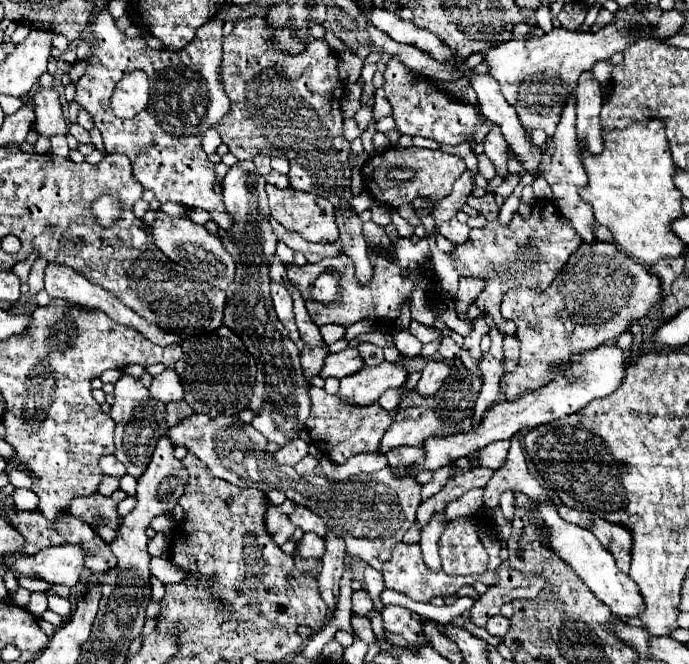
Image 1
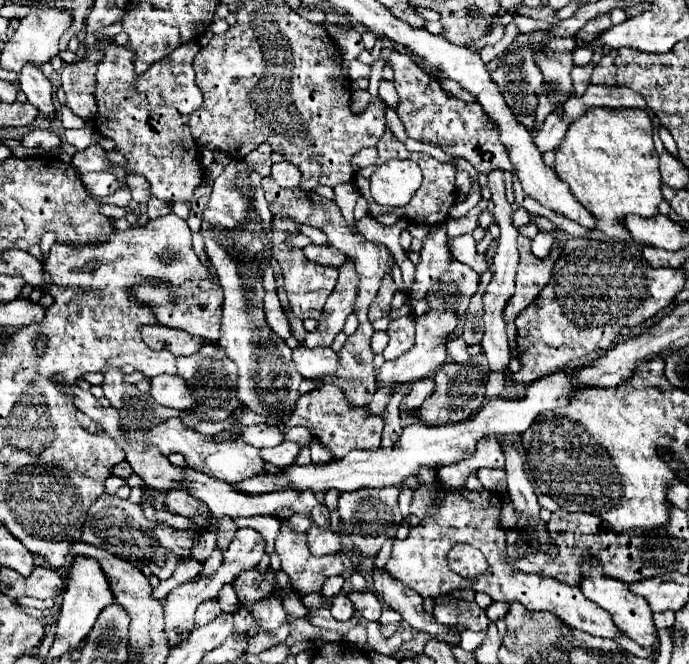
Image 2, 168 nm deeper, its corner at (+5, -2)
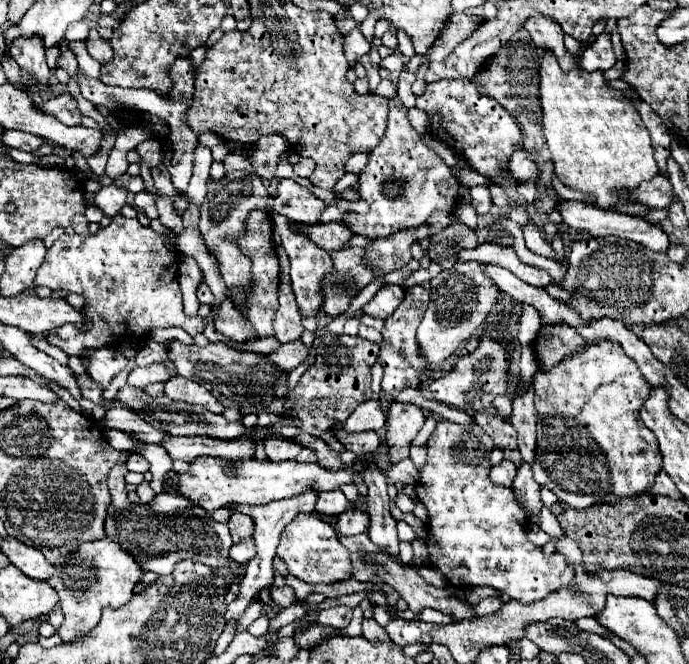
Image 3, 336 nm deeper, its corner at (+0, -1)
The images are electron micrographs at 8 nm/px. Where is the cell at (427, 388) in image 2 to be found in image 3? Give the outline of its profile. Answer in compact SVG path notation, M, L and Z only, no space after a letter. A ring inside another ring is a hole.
M393 402L385 426L385 442L389 446L389 458L393 458L393 464L409 456L409 444L421 430L423 422L425 422L425 414L419 406Z

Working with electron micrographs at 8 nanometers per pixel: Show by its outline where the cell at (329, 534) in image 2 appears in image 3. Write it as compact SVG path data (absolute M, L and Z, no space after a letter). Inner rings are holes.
M345 510L343 514L337 516L333 528L339 536L355 536L355 534L361 534L365 532L365 526L369 526L369 516L361 510Z

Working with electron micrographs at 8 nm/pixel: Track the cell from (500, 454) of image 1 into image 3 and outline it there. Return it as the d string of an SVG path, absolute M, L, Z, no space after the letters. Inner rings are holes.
M405 458L397 464L393 464L391 468L387 468L387 478L391 478L393 482L401 482L401 484L417 484L419 482L419 472L413 466L411 458Z

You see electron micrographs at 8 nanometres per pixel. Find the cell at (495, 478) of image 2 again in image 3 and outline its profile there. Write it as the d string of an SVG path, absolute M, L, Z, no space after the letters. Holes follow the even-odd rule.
M503 460L499 466L493 466L493 468L491 468L491 480L493 480L495 484L507 486L507 488L511 486L515 474L517 474L517 466L513 466L513 462L505 462L505 460Z

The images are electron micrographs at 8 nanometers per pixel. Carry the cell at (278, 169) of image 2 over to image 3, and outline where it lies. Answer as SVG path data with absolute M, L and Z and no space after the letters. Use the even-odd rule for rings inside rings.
M301 158L297 164L293 164L295 176L301 176L301 178L309 178L313 170L315 170L315 162L311 158Z

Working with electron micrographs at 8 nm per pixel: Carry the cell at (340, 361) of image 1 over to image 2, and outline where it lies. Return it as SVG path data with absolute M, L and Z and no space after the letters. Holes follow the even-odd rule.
M300 345L292 351L292 359L296 359L296 371L300 371L300 375L306 379L332 373L338 367L336 353L330 347L308 349Z

